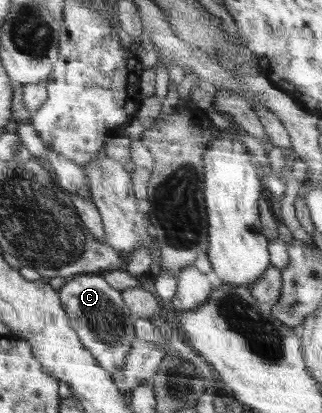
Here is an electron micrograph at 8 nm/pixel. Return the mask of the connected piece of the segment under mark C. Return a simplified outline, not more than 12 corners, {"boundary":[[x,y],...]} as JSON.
{"boundary":[[103,274],[59,293],[71,326],[109,373],[137,336],[128,305]]}

